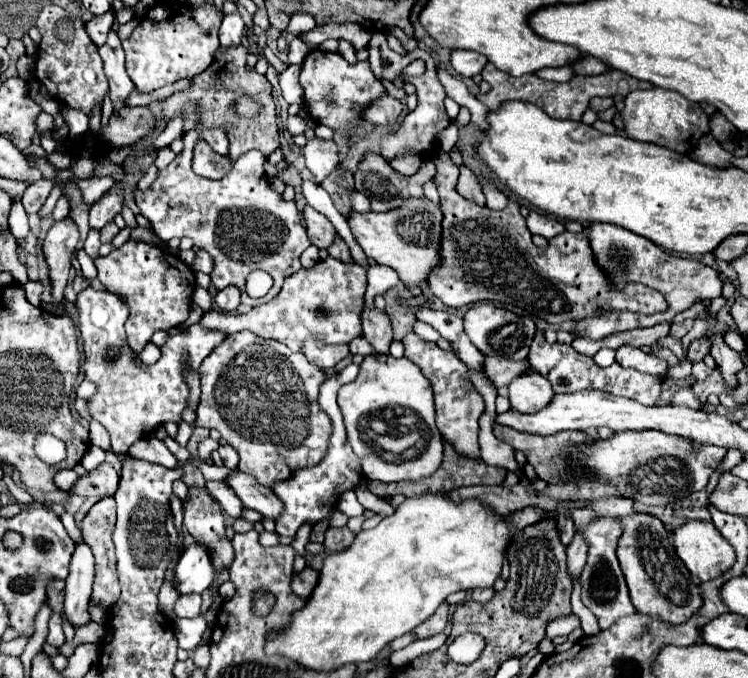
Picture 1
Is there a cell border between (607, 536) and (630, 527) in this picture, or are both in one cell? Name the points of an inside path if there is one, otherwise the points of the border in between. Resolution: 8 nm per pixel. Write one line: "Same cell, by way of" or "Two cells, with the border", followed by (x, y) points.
Two cells, with the border (617, 518), (621, 526), (621, 536), (617, 539), (616, 556), (624, 573), (631, 601), (637, 610)

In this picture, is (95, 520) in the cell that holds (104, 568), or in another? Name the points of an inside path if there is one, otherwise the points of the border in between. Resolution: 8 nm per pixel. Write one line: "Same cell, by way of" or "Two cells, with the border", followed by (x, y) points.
Same cell, by way of (99, 544)

